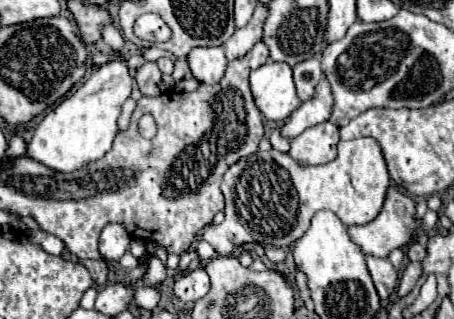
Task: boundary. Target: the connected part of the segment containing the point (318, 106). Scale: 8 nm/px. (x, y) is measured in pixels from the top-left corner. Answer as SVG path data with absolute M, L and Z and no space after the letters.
M323 77L315 89L315 95L307 101L303 101L291 115L289 119L281 125L281 135L287 139L293 139L301 135L305 129L315 127L323 121L327 121L327 115L331 111L331 89L327 87L327 79Z

